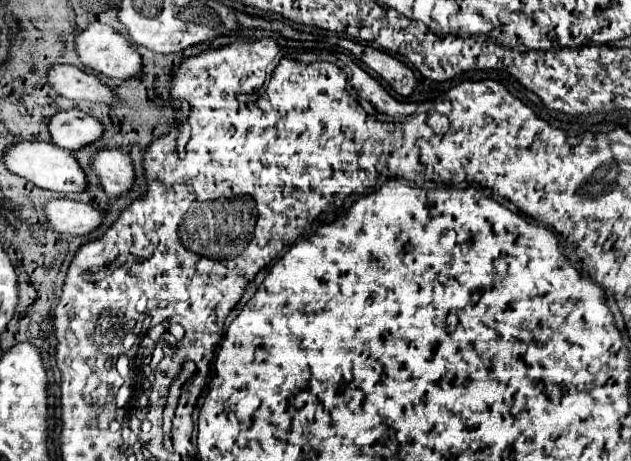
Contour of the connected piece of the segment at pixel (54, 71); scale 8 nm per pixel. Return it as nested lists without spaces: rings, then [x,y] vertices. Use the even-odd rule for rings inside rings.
[[[50,65],[46,71],[46,85],[72,101],[112,101],[112,91],[104,83],[72,65]]]

